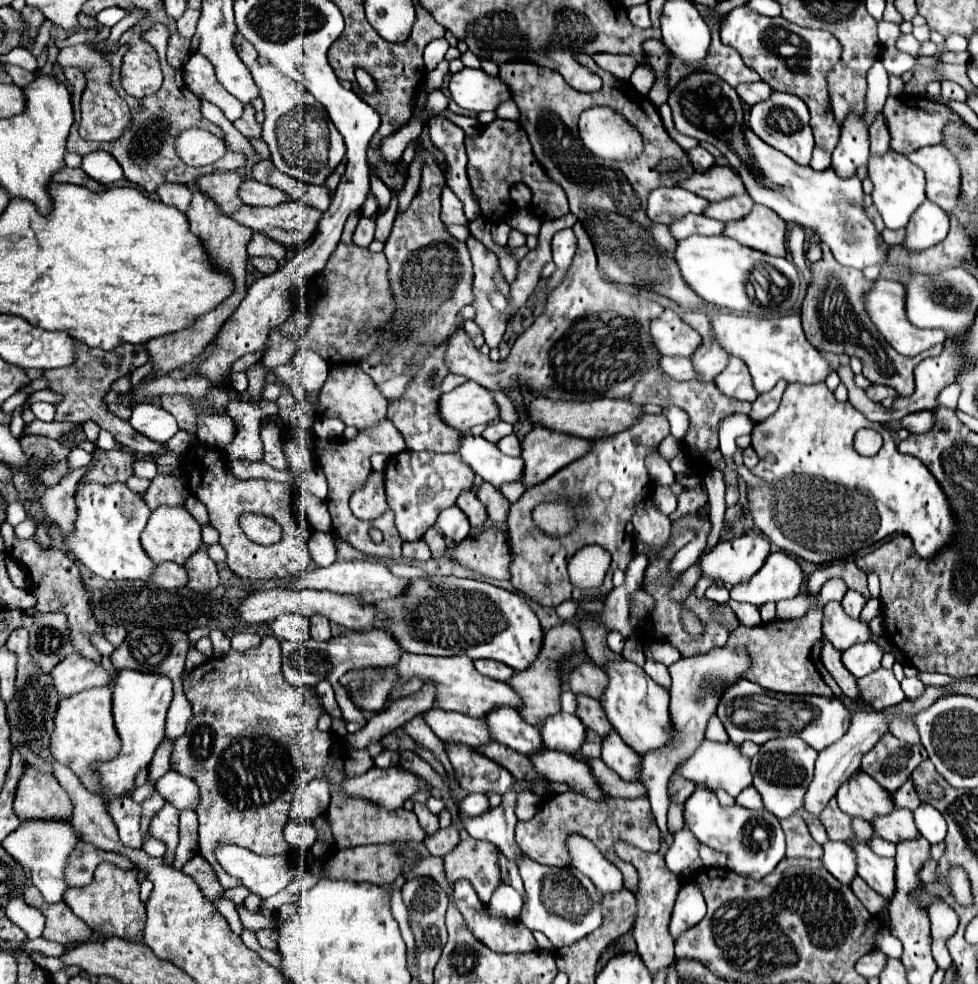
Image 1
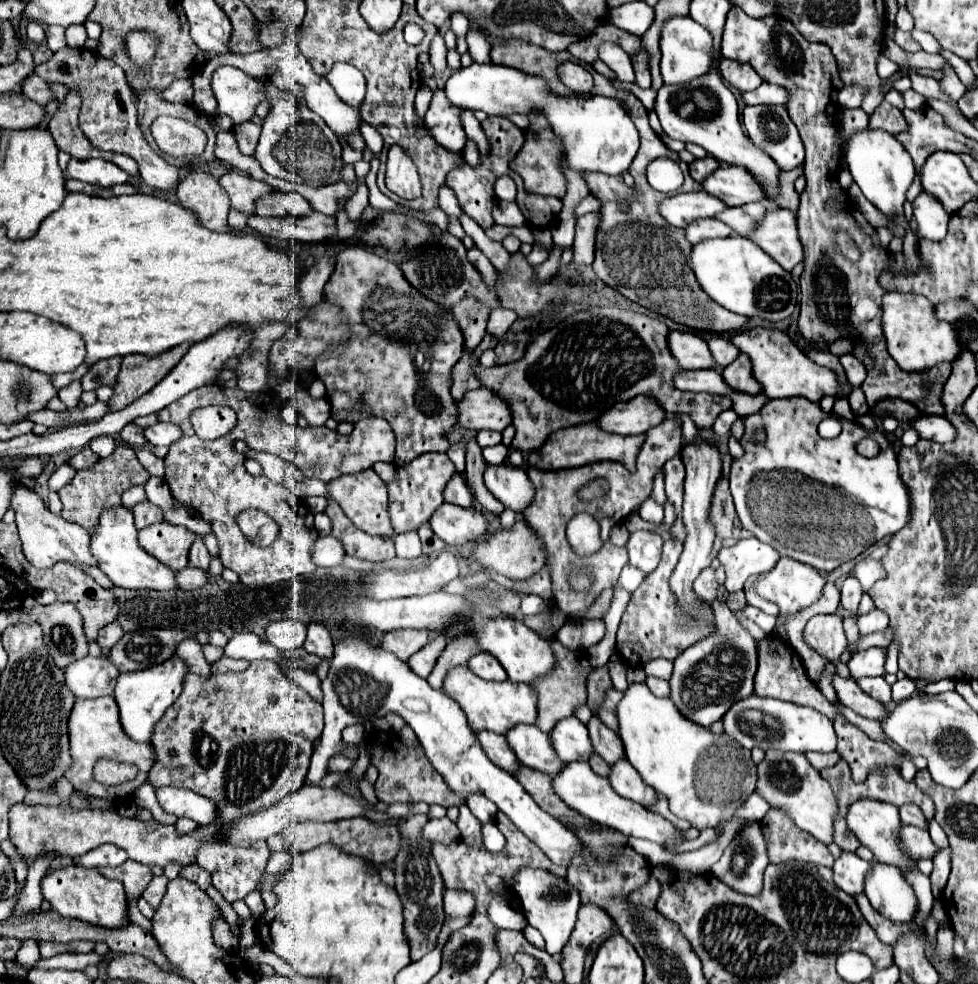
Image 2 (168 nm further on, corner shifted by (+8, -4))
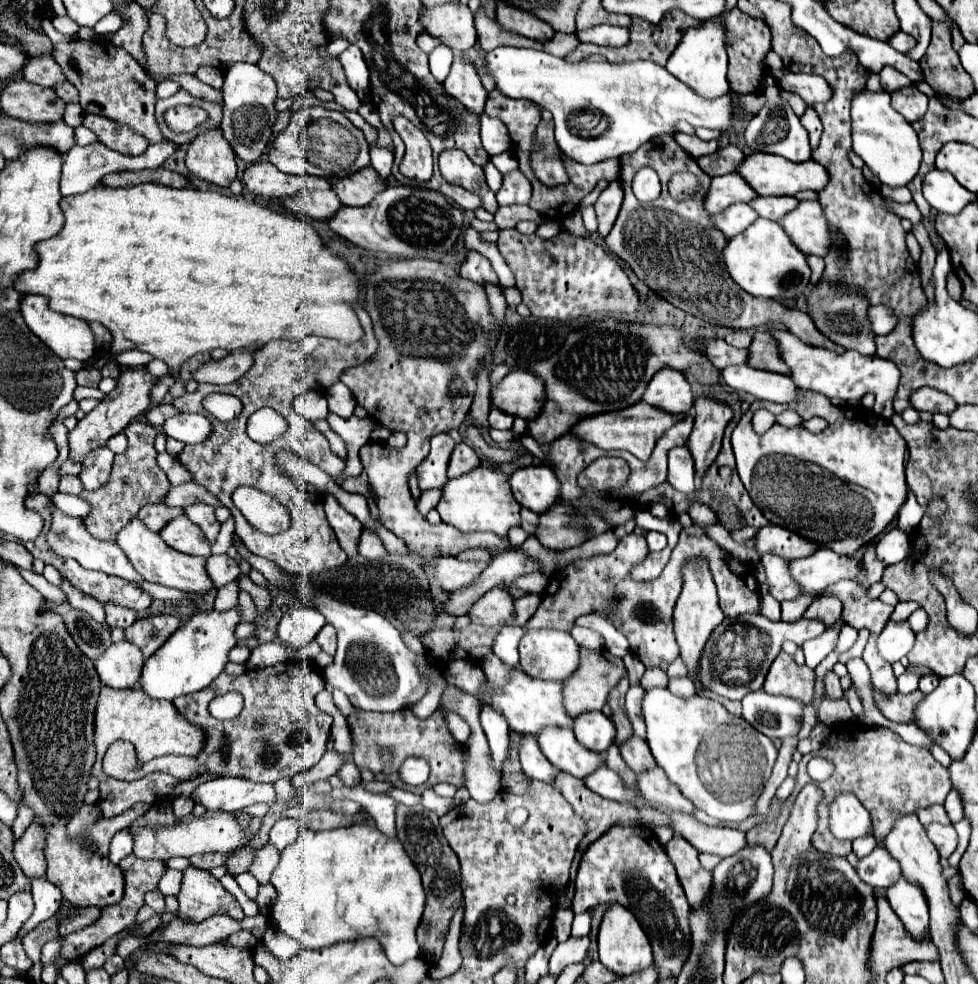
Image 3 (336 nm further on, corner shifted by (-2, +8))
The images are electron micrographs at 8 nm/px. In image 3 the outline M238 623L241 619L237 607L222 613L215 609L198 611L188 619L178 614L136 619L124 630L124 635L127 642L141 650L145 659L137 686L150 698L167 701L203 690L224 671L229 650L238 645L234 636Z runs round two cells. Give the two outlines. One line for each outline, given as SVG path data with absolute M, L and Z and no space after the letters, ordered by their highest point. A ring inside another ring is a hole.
M237 607L222 613L215 609L198 611L184 619L182 626L163 647L145 659L137 686L150 698L167 701L203 690L224 671L229 661L229 650L238 645L234 636L238 623L241 619Z
M160 614L136 619L132 626L124 630L125 639L135 644L144 659L147 659L163 647L166 640L182 626L183 621L178 614Z

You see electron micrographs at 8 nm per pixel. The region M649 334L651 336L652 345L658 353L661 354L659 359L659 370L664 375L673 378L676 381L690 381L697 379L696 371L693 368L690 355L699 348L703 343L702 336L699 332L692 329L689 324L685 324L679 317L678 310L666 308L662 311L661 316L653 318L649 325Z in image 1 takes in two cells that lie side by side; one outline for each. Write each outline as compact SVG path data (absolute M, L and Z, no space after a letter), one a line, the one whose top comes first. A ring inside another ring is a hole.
M666 308L649 325L652 345L661 355L689 357L703 343L699 332L685 324L678 310Z
M661 355L659 370L676 381L697 379L690 357Z

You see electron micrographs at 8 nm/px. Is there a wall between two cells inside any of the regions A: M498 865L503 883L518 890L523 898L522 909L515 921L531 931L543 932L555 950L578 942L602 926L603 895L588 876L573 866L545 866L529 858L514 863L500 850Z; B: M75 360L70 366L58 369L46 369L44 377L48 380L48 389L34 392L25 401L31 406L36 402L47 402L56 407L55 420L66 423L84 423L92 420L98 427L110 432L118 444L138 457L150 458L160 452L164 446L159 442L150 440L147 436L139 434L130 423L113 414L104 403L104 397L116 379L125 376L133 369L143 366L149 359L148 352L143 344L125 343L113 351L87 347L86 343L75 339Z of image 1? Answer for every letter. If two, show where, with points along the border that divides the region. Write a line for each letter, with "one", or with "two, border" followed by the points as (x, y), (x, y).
A: two, border (517, 863), (516, 866), (523, 882), (526, 896), (526, 900), (523, 902)
B: two, border (48, 389), (62, 396), (61, 400), (54, 405)

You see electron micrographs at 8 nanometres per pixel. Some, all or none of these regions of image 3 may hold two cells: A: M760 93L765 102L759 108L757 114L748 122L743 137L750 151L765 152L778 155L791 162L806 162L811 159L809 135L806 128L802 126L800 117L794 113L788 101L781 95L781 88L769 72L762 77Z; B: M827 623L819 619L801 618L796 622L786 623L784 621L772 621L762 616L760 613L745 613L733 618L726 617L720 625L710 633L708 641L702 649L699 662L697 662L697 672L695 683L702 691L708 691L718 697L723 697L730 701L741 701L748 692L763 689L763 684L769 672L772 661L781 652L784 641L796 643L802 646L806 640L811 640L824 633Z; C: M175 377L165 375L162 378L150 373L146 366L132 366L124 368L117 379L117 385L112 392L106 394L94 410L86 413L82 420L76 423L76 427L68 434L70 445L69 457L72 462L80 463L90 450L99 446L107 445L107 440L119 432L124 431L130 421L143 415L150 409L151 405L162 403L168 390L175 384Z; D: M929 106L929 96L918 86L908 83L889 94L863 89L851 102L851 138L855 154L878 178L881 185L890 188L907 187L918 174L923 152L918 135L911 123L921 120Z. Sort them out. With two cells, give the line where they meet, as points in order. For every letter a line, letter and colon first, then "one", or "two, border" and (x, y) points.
A: one
B: one
C: two, border (162, 378), (151, 389), (150, 396), (153, 404)
D: two, border (890, 94), (890, 104), (910, 123)

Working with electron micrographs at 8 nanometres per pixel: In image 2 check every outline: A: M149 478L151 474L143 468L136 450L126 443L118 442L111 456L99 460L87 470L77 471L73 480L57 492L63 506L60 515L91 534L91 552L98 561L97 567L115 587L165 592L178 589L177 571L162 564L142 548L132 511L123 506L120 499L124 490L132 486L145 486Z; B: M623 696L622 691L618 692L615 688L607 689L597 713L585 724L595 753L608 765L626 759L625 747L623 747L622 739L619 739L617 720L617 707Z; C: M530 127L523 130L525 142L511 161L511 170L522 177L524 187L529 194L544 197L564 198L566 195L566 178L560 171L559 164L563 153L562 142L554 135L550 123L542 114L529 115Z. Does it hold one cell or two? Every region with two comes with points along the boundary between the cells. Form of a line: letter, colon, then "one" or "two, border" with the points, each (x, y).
A: two, border (121, 505), (106, 508), (99, 515), (92, 535)
B: two, border (596, 714), (606, 725), (618, 733)
C: one

